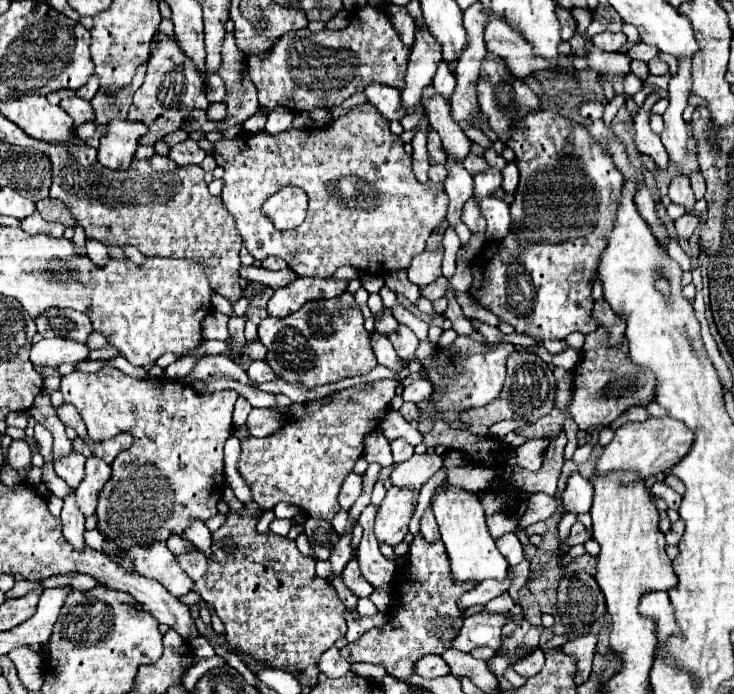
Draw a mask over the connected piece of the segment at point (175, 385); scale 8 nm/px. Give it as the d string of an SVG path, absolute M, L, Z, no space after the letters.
M106 366L96 374L74 370L62 376L60 390L64 402L72 402L82 414L90 438L112 438L114 434L128 432L134 438L130 450L122 452L112 464L112 478L106 482L98 500L98 530L106 538L120 540L120 548L134 544L148 544L154 540L168 540L170 534L182 534L192 518L208 520L214 516L216 502L224 490L224 442L232 434L232 410L238 392L224 390L216 394L200 394L190 384L180 380L144 378L136 380L116 368Z

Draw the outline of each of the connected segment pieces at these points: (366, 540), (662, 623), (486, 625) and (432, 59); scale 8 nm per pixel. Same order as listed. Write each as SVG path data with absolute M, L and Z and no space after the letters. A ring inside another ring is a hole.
M368 506L362 514L360 514L360 526L364 528L364 536L362 542L356 550L356 560L360 564L362 574L366 576L366 580L378 590L390 590L392 582L396 578L396 564L392 560L388 560L380 550L378 550L378 540L374 536L374 516L376 516L376 508Z
M646 592L640 598L638 612L644 618L650 618L654 622L658 646L666 646L670 636L680 636L680 628L676 624L676 616L674 616L674 608L670 604L668 592Z
M478 612L472 614L464 620L464 626L454 638L452 648L458 648L462 652L470 652L476 646L490 646L494 650L500 648L502 642L502 626L516 616L506 612L506 614L490 614L490 612Z
M416 24L416 42L410 52L406 86L402 90L402 102L408 114L412 114L420 104L422 90L432 83L441 61L442 46L438 44L438 40L426 30L426 26Z

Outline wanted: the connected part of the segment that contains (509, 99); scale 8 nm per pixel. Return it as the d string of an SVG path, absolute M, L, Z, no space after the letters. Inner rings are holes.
M486 54L482 58L482 66L480 66L480 86L478 86L478 104L482 108L482 112L488 116L490 128L506 142L506 134L510 130L510 124L516 122L516 118L528 114L528 112L536 112L538 108L538 96L528 88L526 82L512 78L510 72L506 70L506 64L500 62L500 58L496 54Z

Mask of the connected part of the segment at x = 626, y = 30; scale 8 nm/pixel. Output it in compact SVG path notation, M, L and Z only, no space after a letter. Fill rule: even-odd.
M623 24L622 32L627 36L627 44L625 44L618 52L627 53L636 43L641 42L640 36L635 26Z

